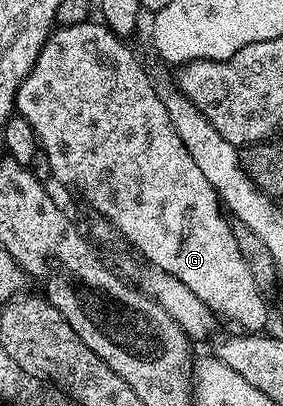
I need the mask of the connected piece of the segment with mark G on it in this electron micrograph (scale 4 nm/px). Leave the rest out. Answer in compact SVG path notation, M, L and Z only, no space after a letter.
M89 20L75 26L59 25L46 39L42 51L38 54L36 64L20 84L16 103L17 113L24 120L28 120L28 124L32 124L38 137L41 153L48 156L51 175L55 179L58 177L66 186L75 186L86 197L87 204L100 217L107 218L128 241L132 242L135 248L150 261L147 263L153 269L168 272L172 276L176 276L176 280L180 280L182 284L188 284L188 288L192 288L192 292L196 292L196 296L200 296L200 300L204 300L204 304L213 310L215 315L222 317L223 314L224 317L231 318L232 321L240 325L237 327L243 331L265 331L267 329L265 327L266 302L262 299L265 297L263 291L258 289L252 272L248 272L248 264L240 252L240 247L236 244L236 236L230 227L231 219L224 213L224 207L218 201L218 193L214 191L212 184L208 184L208 179L204 176L204 172L200 172L196 160L192 160L188 148L184 148L184 140L180 140L180 136L176 134L176 128L172 124L172 120L168 118L164 104L160 104L160 96L156 96L155 79L150 78L149 72L142 67L141 60L126 45L127 43L123 39L119 38L117 34L113 34L105 24L98 20Z

